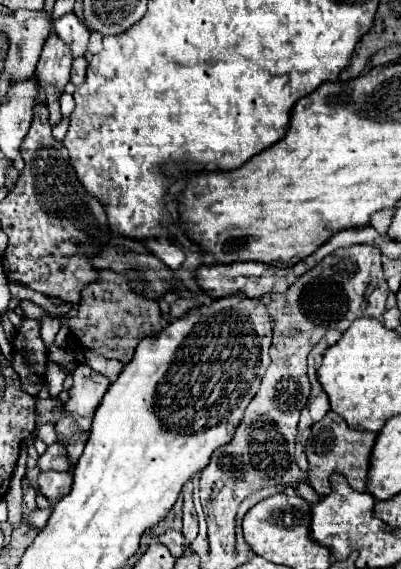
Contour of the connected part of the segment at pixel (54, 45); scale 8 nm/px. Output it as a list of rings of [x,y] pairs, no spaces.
[[[50,34],[36,66],[40,94],[44,94],[46,86],[54,86],[60,92],[64,92],[64,86],[70,80],[72,60],[74,58],[72,58],[72,52],[68,52],[68,46],[56,34]]]

